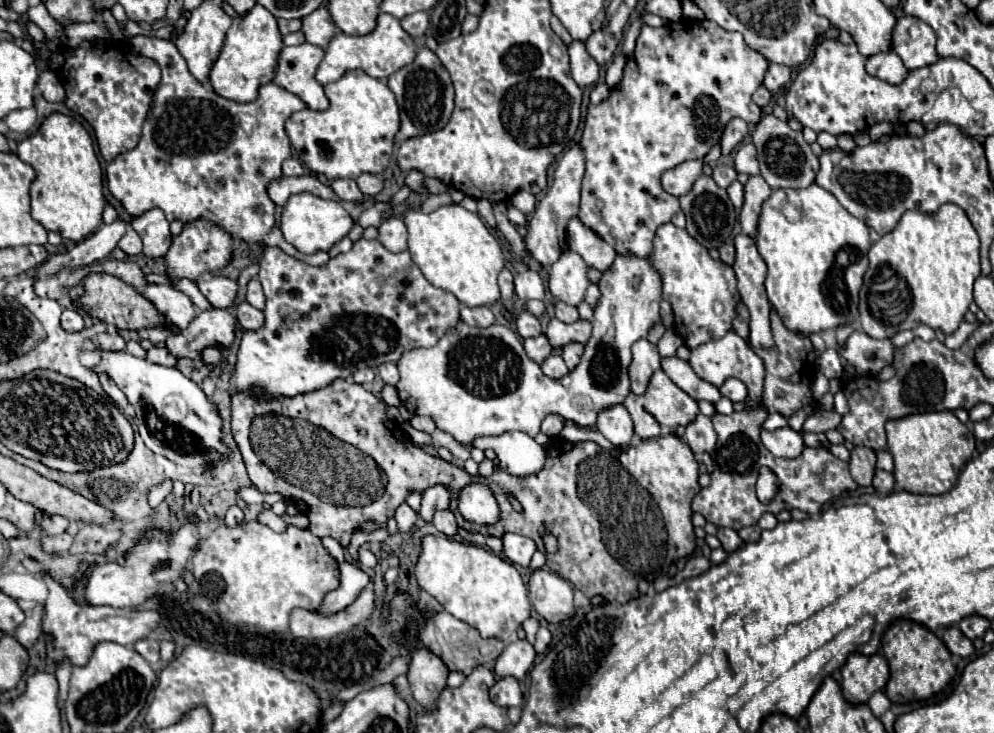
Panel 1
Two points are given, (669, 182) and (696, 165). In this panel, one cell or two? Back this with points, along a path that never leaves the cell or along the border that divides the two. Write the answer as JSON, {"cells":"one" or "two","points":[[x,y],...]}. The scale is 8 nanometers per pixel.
{"cells":"one","points":[[673,180]]}

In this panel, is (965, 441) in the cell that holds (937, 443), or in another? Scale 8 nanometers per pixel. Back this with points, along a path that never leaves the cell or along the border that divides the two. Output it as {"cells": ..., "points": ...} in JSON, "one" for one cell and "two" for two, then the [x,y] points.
{"cells":"one","points":[[951,442]]}

